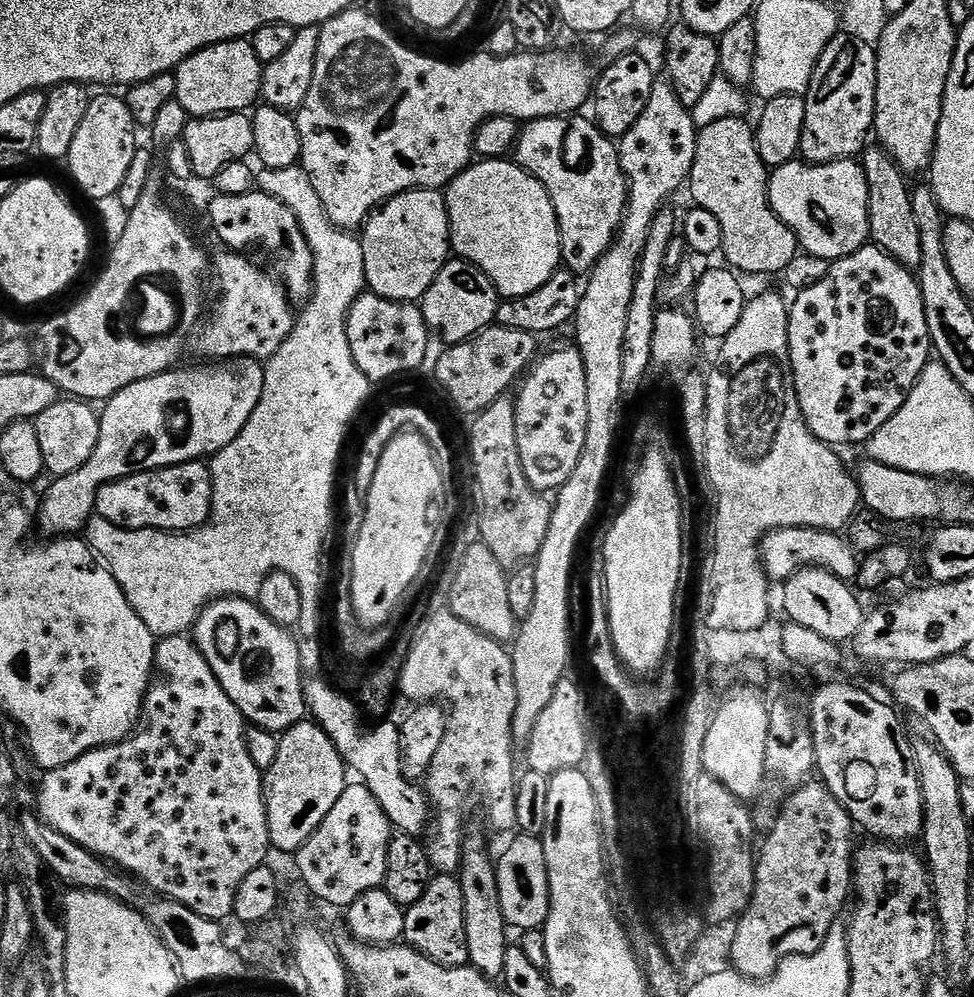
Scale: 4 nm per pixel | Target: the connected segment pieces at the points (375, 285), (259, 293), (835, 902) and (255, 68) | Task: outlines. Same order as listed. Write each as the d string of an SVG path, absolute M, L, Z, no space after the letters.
M415 188L403 192L373 211L362 228L364 261L366 262L366 288L373 296L401 302L419 302L426 290L438 278L442 266L450 259L452 231L448 225L448 202L443 191L435 188Z
M236 250L221 251L221 256L214 260L214 272L216 268L216 284L220 287L220 297L216 300L216 309L208 321L203 321L204 329L200 332L200 348L206 355L212 356L213 361L227 362L236 359L237 356L248 356L252 360L266 362L290 338L292 328L295 327L298 316L292 308L293 301L288 299L288 293L284 285L271 271L263 272L252 260L247 260L247 255Z
M819 779L795 789L788 805L780 812L768 837L763 837L756 866L756 889L748 909L738 920L734 937L731 967L743 976L763 980L771 976L788 956L805 956L819 952L830 930L841 919L840 911L854 888L854 847L852 848L852 816L834 798Z
M247 39L223 40L220 44L210 44L207 48L186 57L174 71L176 100L192 118L222 116L226 112L244 112L261 99L260 83L264 70L258 54L254 54Z

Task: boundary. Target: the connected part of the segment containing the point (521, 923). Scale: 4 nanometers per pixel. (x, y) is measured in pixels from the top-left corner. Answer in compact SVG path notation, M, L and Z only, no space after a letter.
M520 834L517 837L517 840L508 849L498 856L496 865L500 897L502 898L502 914L509 929L543 929L550 914L550 902L552 901L544 841L539 836Z

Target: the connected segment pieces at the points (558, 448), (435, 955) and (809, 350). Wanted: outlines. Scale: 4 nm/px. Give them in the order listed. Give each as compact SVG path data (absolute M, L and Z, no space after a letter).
M575 346L543 356L519 385L520 396L515 397L515 402L522 470L536 489L548 494L564 485L566 478L574 474L578 458L582 458L582 445L586 443L586 366Z
M433 875L426 886L426 894L422 894L418 902L407 905L402 940L409 948L419 948L427 956L448 968L458 968L469 963L466 946L466 910L462 886L455 875Z
M865 246L850 254L846 258L835 261L832 268L821 280L813 282L809 288L804 288L796 296L796 301L791 301L788 309L788 337L790 338L790 362L792 363L792 377L798 394L800 409L804 415L806 426L821 440L823 444L841 446L840 444L867 445L871 438L884 423L894 417L896 411L907 400L911 388L918 382L933 355L930 330L926 326L926 310L922 306L922 290L917 273L913 269L902 266L893 256L886 254L875 246Z

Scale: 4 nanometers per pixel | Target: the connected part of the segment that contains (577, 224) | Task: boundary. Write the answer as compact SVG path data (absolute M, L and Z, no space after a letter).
M569 114L527 121L520 129L514 149L515 163L536 177L538 182L542 182L546 194L550 194L550 202L560 227L560 258L563 267L577 274L591 273L592 267L608 253L608 248L620 230L620 223L624 221L624 210L628 207L628 179L624 177L620 165L617 145L585 116Z

